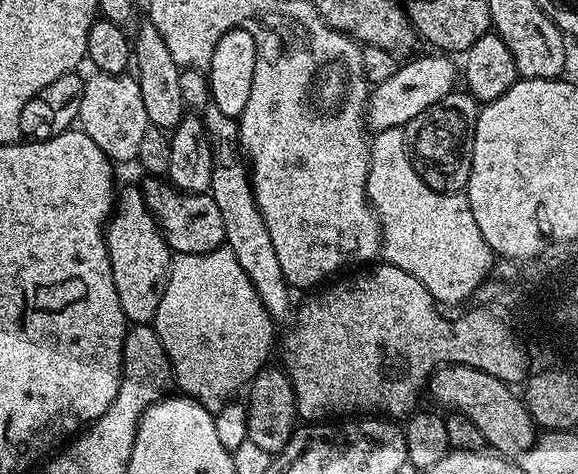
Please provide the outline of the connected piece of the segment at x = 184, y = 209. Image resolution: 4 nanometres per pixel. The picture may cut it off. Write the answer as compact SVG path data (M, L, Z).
M151 175L141 185L147 210L151 212L159 230L167 239L172 254L208 253L220 248L226 242L225 223L221 220L221 211L217 203L213 203L210 192L182 193L170 181Z

